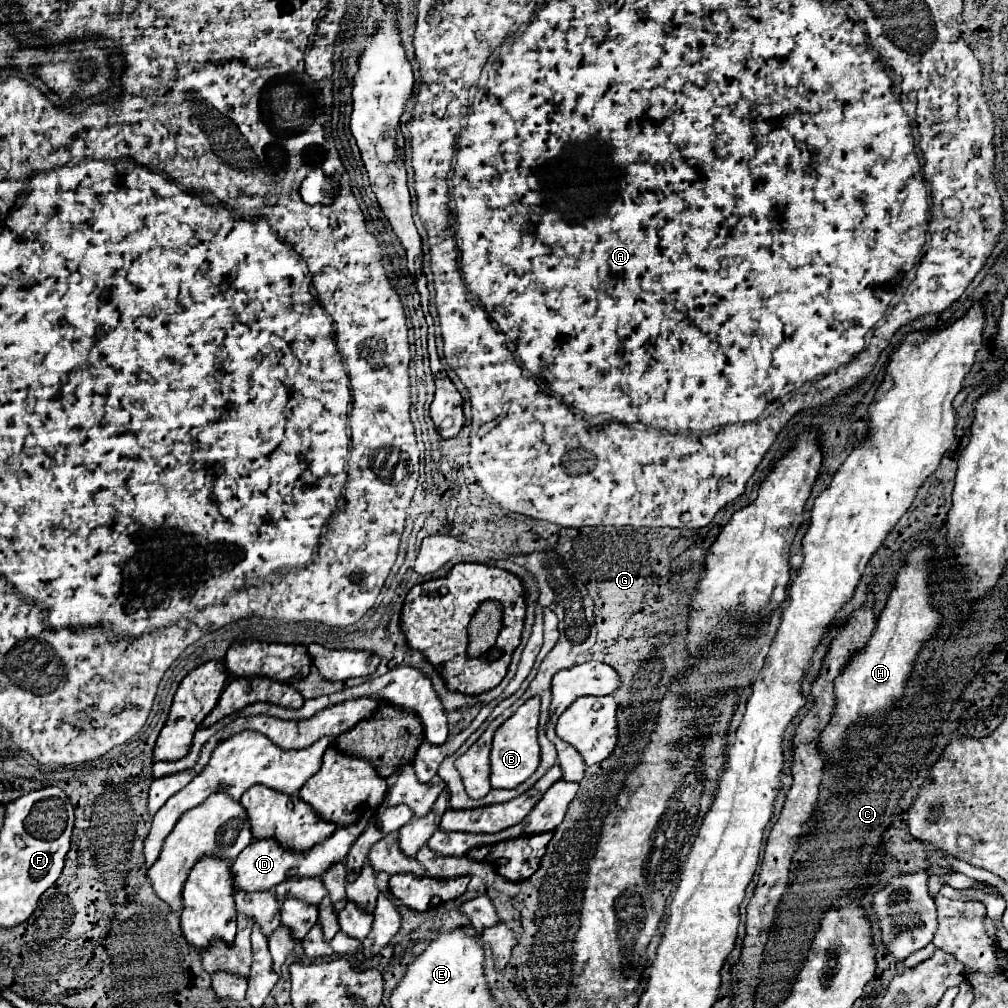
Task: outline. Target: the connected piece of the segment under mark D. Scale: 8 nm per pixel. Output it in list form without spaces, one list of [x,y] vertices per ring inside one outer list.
[[[365,812],[361,816],[361,820],[353,826],[345,826],[345,828],[337,828],[333,836],[329,836],[325,842],[317,844],[315,848],[307,850],[307,852],[289,852],[285,848],[281,848],[275,840],[257,840],[253,844],[249,844],[237,858],[235,862],[231,864],[231,878],[233,878],[233,888],[235,892],[267,892],[267,890],[273,890],[277,884],[281,884],[283,880],[289,880],[289,878],[317,878],[317,876],[323,876],[333,864],[341,862],[351,844],[357,840],[357,836],[365,830],[367,826],[367,820],[371,818],[369,812]]]

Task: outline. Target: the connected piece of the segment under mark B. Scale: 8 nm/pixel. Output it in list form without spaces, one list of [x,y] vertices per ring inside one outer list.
[[[529,698],[519,710],[497,728],[491,748],[491,786],[493,788],[517,788],[525,782],[539,766],[539,742],[537,742],[537,722],[539,722],[539,698]]]

